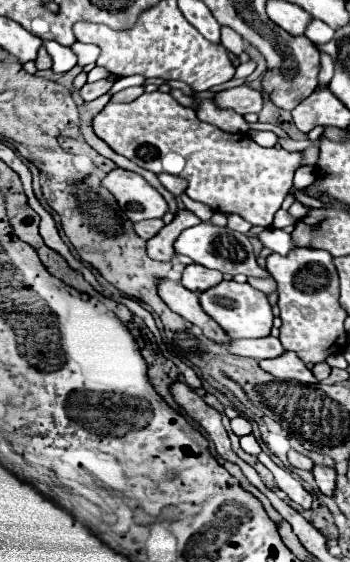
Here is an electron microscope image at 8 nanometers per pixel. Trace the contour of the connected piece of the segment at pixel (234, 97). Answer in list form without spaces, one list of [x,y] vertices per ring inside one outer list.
[[[248,85],[222,89],[214,95],[214,103],[218,109],[230,109],[238,115],[246,113],[260,113],[262,109],[262,93],[254,91]]]

